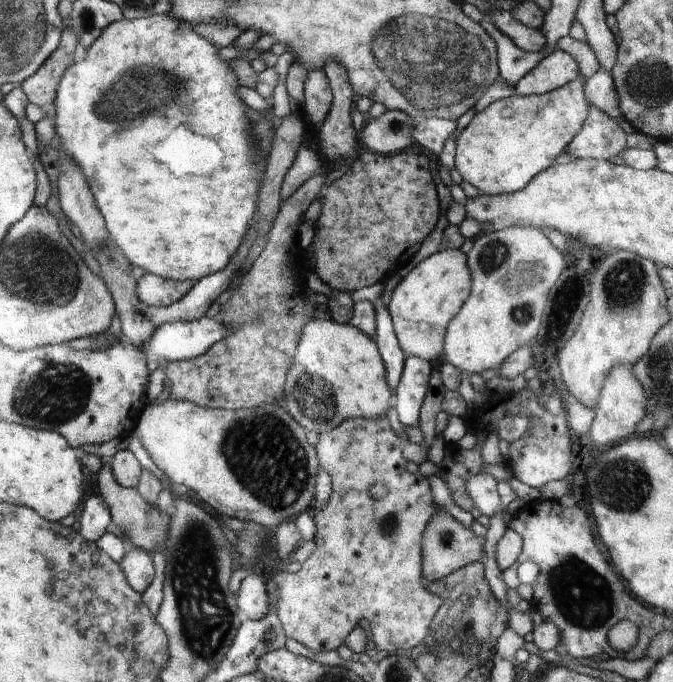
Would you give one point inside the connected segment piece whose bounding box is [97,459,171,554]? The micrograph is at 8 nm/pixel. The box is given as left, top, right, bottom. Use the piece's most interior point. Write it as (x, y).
(132, 518)

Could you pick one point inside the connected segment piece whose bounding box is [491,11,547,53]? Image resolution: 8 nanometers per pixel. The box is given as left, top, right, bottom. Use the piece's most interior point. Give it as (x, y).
(531, 40)

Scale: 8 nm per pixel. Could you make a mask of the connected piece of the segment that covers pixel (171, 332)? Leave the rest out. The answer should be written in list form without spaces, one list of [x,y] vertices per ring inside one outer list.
[[[204,316],[195,321],[164,323],[156,328],[142,351],[148,358],[167,364],[199,357],[228,335],[227,326],[218,318]]]

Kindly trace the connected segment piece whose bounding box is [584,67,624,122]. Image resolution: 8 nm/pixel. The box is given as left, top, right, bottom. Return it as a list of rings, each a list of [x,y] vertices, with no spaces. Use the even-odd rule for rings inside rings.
[[[600,67],[590,78],[585,80],[584,92],[589,104],[597,106],[618,122],[624,120],[613,76],[606,69]]]

